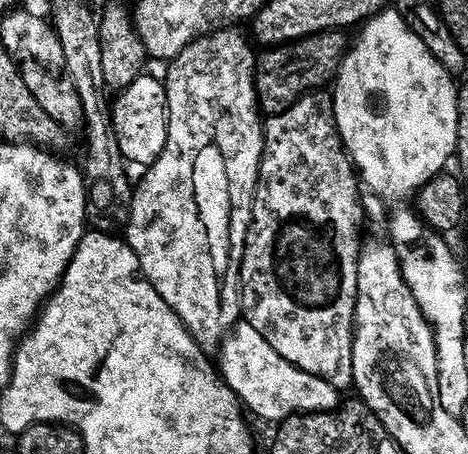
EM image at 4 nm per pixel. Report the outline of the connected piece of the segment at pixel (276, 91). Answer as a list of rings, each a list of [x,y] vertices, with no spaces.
[[[328,29],[322,33],[312,33],[310,37],[300,37],[284,45],[266,48],[265,53],[256,58],[253,82],[257,88],[257,104],[265,115],[282,113],[291,107],[305,93],[328,86],[337,76],[337,68],[345,56],[346,34],[339,29]]]

